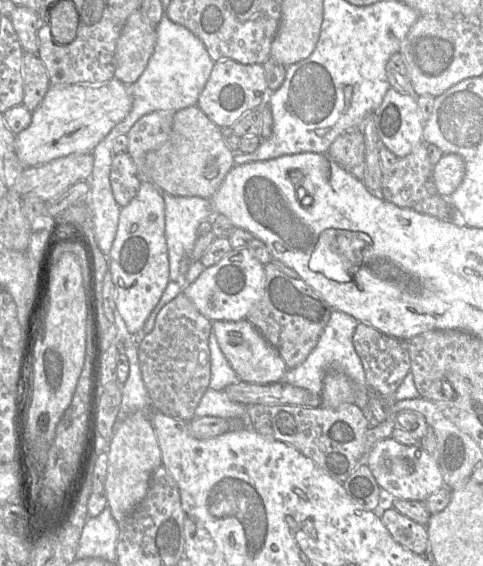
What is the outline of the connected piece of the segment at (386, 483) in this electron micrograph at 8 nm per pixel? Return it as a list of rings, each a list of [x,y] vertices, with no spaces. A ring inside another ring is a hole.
[[[393,438],[379,441],[367,454],[368,465],[377,484],[394,499],[424,502],[444,486],[440,465],[420,445],[403,445]]]

